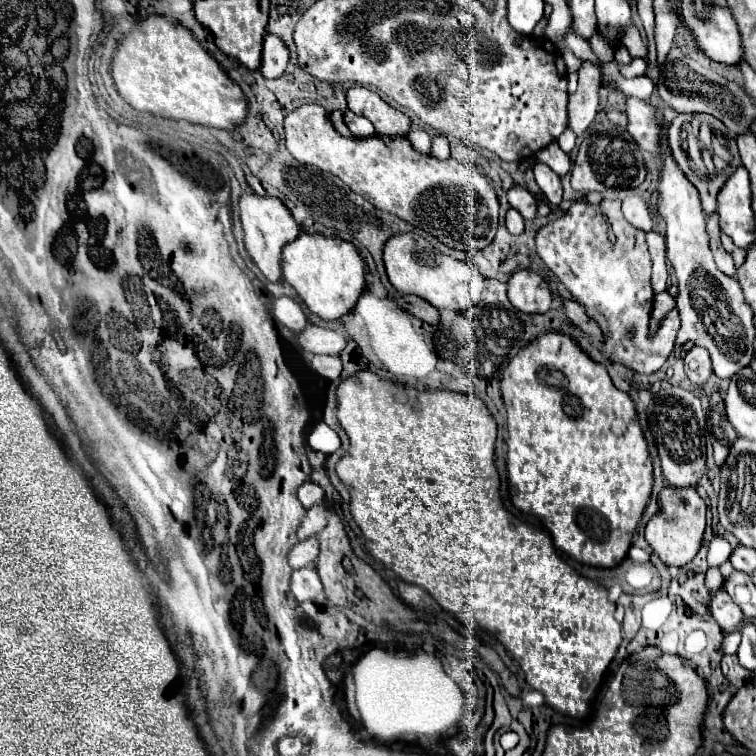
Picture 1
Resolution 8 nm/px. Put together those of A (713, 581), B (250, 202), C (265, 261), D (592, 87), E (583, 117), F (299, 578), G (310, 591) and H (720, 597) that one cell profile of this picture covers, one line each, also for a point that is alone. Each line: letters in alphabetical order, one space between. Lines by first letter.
A
B C
D E
F G
H

